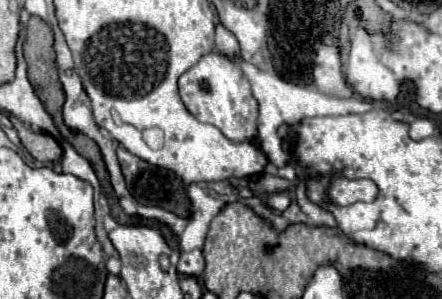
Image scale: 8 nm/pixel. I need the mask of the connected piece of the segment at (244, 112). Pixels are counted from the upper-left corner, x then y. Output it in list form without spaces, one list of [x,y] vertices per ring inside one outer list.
[[[209,53],[199,59],[189,71],[179,77],[179,95],[189,109],[203,123],[219,127],[233,141],[255,141],[257,139],[257,101],[251,95],[249,81],[243,77],[239,65],[219,53]]]

